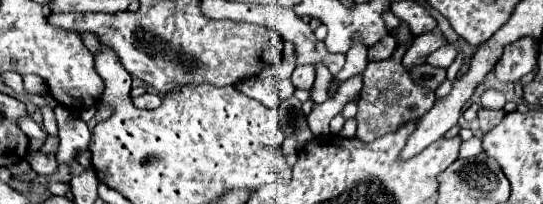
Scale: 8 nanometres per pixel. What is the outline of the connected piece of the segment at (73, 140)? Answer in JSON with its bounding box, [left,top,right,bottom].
[55,105,91,163]

